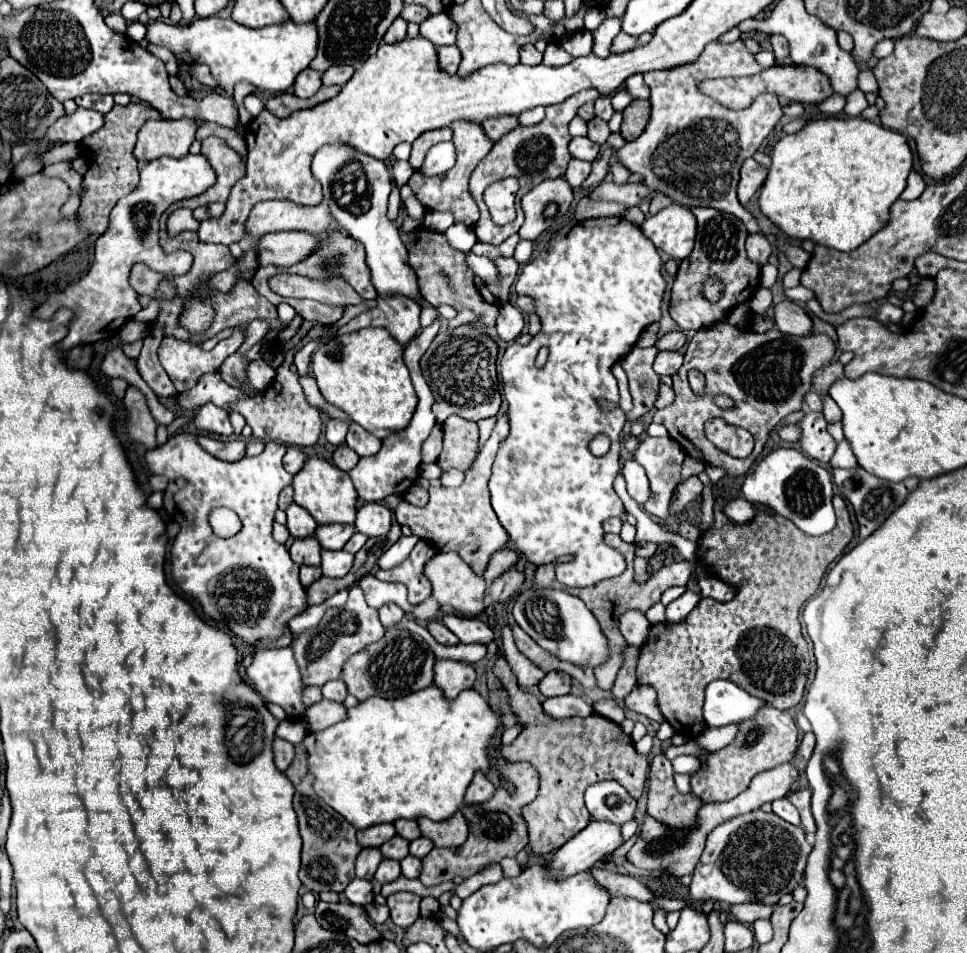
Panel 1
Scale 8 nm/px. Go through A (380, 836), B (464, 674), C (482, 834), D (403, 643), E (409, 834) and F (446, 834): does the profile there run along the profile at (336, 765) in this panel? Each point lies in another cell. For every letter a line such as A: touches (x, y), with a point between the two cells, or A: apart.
A: touches (374, 825)
B: touches (446, 696)
C: touches (492, 756)
D: touches (397, 697)
E: touches (404, 818)
F: touches (437, 820)

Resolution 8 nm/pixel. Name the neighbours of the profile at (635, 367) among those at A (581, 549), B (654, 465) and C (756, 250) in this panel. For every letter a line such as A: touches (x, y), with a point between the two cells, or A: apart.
A: touches (627, 353)
B: apart
C: apart

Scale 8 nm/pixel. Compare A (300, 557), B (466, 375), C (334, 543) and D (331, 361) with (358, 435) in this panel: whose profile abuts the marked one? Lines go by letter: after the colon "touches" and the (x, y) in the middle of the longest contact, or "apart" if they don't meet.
A: apart
B: apart
C: apart
D: touches (366, 430)

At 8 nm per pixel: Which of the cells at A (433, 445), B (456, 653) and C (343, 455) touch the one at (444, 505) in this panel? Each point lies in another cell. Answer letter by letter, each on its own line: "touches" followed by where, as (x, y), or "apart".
A: apart
B: apart
C: apart

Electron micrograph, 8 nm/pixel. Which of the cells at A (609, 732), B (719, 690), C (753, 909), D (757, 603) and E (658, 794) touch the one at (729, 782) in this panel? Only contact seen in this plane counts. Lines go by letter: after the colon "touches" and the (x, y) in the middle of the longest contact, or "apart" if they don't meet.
A: apart
B: touches (752, 716)
C: apart
D: touches (776, 707)
E: touches (697, 795)

